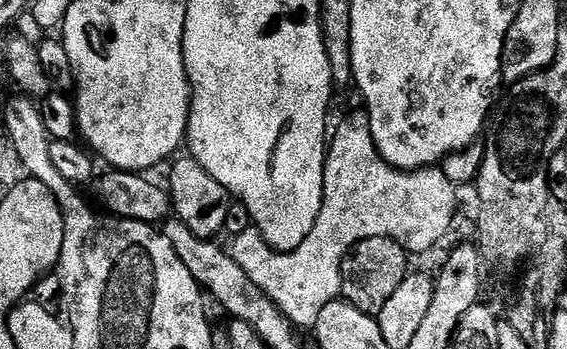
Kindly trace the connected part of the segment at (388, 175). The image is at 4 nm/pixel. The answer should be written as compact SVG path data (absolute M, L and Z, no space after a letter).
M363 111L348 116L340 125L335 125L326 148L324 158L324 197L322 210L318 214L318 222L314 222L314 230L306 234L306 242L293 252L277 252L267 244L255 227L246 230L246 234L231 237L230 251L234 262L246 270L246 278L258 286L276 305L280 307L287 320L295 324L297 329L315 329L318 314L327 304L341 299L342 262L358 242L366 238L390 238L397 240L408 249L409 253L428 252L452 228L452 219L456 216L457 185L446 178L443 167L420 168L416 172L403 172L390 166L380 157L376 143L370 130L370 122Z

